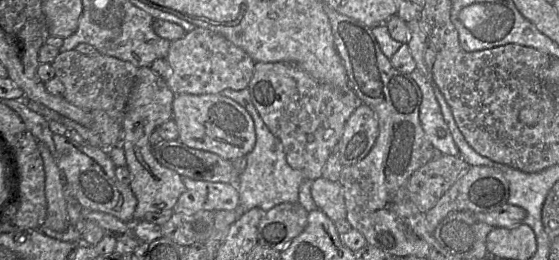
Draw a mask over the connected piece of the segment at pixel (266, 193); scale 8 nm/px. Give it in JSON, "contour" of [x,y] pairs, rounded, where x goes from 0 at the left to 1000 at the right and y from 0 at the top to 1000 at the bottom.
{"contour":[[[458,419],[456,427],[447,438],[458,512],[456,562],[440,596],[440,646],[422,708],[428,738],[428,796],[435,815],[453,800],[467,800],[476,815],[503,781],[531,781],[537,712],[546,692],[537,658],[515,631],[503,542],[485,512]]]}

